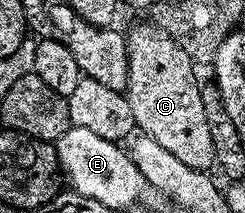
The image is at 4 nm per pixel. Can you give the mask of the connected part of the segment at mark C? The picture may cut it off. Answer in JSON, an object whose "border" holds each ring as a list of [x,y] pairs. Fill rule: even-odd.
{"border":[[[150,22],[137,25],[132,32],[126,33],[126,37],[129,82],[125,95],[133,110],[136,129],[142,135],[153,138],[153,142],[158,142],[163,149],[169,150],[169,154],[185,162],[185,166],[210,169],[215,164],[213,134],[209,134],[209,118],[205,118],[205,102],[201,102],[201,80],[195,77],[195,61],[189,58],[189,54],[185,54],[181,46],[177,46],[177,42],[173,42],[173,38],[169,38],[169,34],[165,34]]]}

